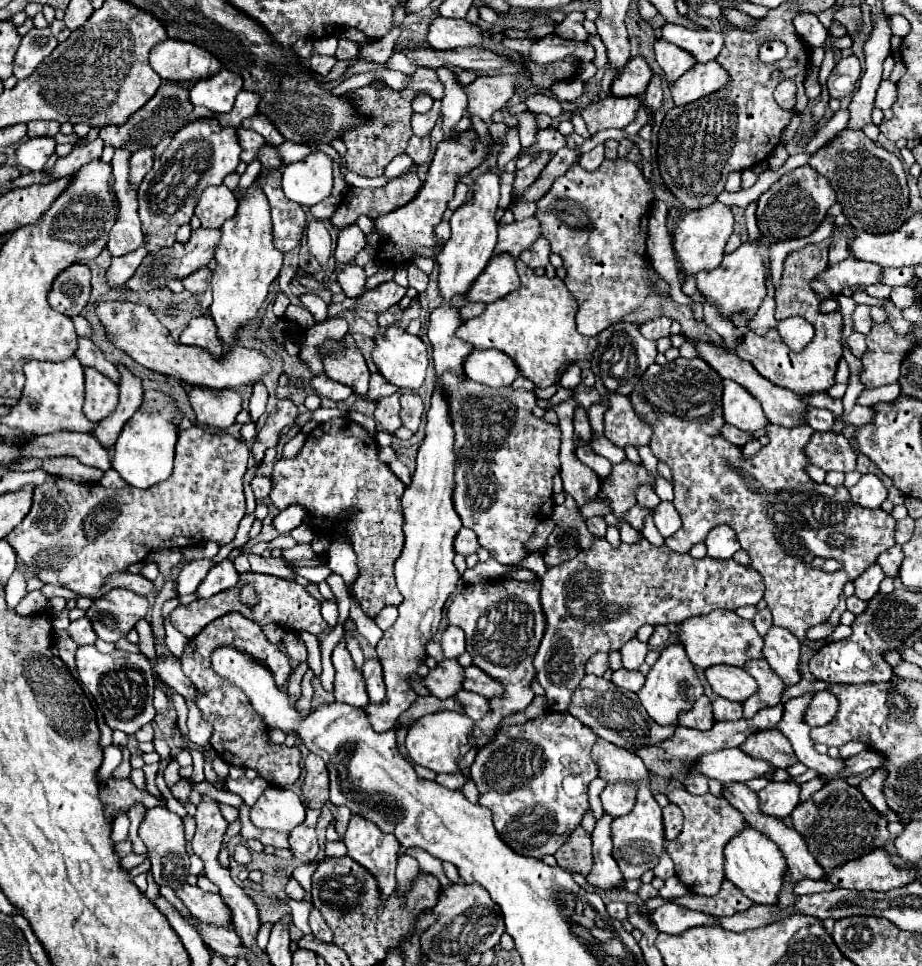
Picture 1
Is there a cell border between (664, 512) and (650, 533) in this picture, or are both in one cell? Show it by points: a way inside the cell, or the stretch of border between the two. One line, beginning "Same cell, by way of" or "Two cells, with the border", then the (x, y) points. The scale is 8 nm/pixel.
Two cells, with the border (651, 512), (653, 514), (653, 521), (656, 525), (656, 528), (659, 530), (659, 533), (665, 538)

